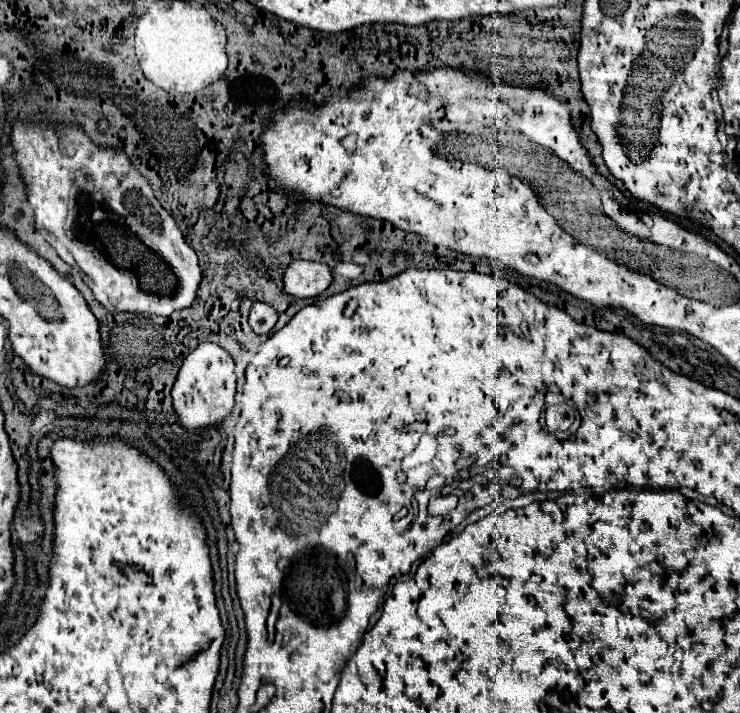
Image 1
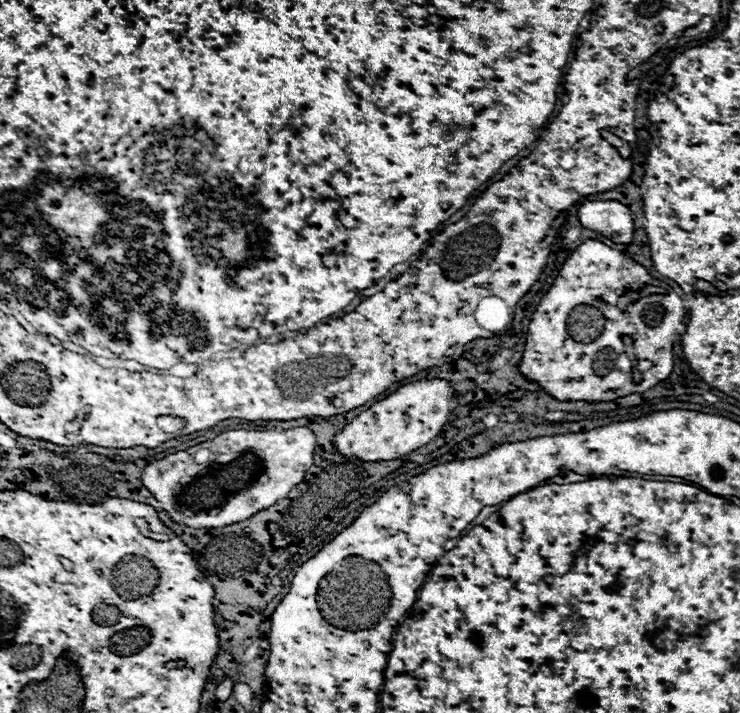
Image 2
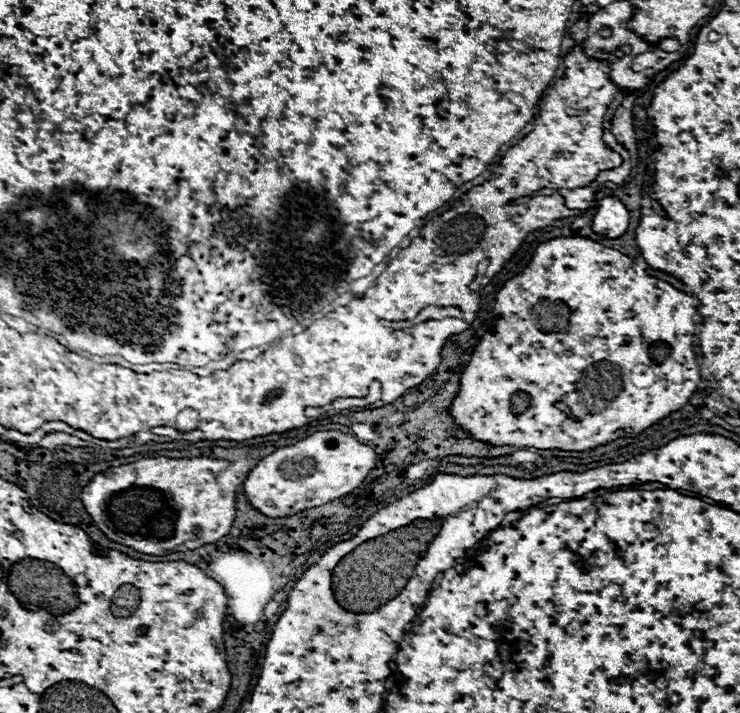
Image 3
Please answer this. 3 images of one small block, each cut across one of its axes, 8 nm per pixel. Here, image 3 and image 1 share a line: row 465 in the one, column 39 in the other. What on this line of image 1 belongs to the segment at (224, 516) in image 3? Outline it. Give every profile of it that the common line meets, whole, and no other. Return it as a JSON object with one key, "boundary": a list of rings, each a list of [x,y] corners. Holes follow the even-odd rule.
{"boundary":[[[16,122],[12,126],[12,148],[14,148],[14,158],[20,164],[20,172],[24,176],[26,182],[26,194],[30,204],[34,206],[34,214],[36,214],[36,230],[44,236],[44,240],[58,252],[58,256],[70,264],[72,268],[76,268],[82,274],[82,280],[90,286],[90,290],[94,292],[96,300],[108,308],[110,312],[136,312],[136,314],[158,314],[158,316],[170,316],[176,310],[184,310],[190,308],[192,302],[196,300],[196,292],[198,286],[202,282],[202,268],[198,264],[198,256],[196,252],[186,244],[180,228],[176,226],[176,222],[172,220],[172,216],[160,206],[160,202],[156,200],[152,188],[148,186],[146,178],[134,170],[134,166],[130,164],[128,156],[110,148],[110,150],[102,150],[98,146],[94,146],[90,142],[90,138],[80,130],[80,128],[58,128],[58,130],[50,130],[44,124],[40,126],[28,126],[22,122]]]}

